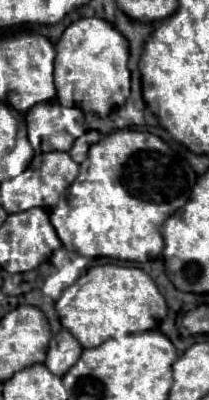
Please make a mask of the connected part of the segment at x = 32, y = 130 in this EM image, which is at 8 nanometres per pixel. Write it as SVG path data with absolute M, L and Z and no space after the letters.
M58 100L42 102L26 114L28 140L36 154L64 150L68 152L76 138L86 132L84 112L80 108L64 108Z

